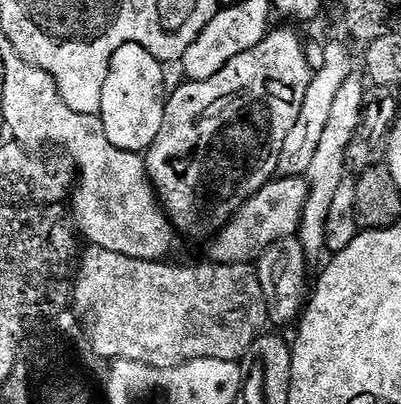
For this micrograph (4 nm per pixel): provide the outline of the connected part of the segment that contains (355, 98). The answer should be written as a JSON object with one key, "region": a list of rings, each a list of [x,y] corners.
{"region":[[[353,75],[342,83],[342,91],[338,91],[338,99],[334,99],[334,108],[330,111],[330,120],[326,123],[326,131],[322,131],[322,143],[318,143],[318,152],[314,155],[314,163],[310,163],[306,180],[310,186],[308,202],[304,215],[300,220],[298,236],[306,255],[316,259],[328,249],[328,216],[330,203],[334,203],[334,194],[346,176],[347,151],[354,139],[366,108],[364,101],[365,82]]]}

